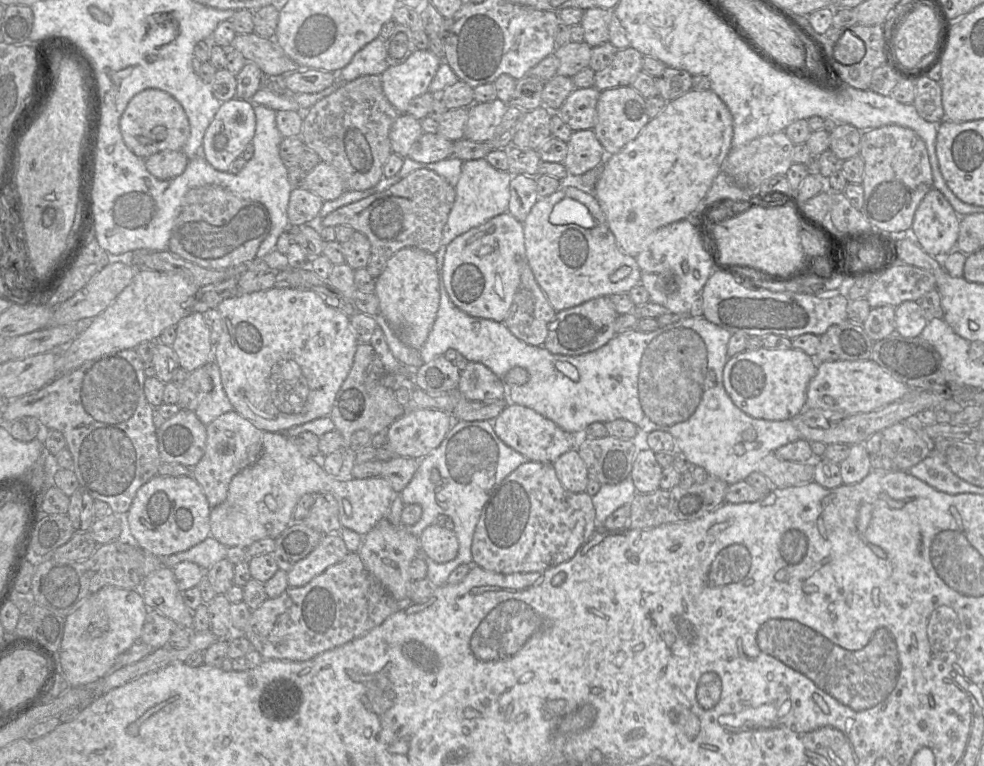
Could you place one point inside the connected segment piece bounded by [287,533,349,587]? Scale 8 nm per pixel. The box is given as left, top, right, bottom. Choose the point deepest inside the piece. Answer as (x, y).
(331, 550)

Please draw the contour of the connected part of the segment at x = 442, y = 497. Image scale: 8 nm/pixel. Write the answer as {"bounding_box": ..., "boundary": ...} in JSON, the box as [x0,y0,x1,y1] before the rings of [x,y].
{"bounding_box":[387,419,529,587],"boundary":[[[452,419],[451,429],[442,443],[424,458],[419,460],[418,469],[411,481],[401,493],[395,493],[395,497],[387,513],[387,519],[394,526],[402,526],[401,513],[404,506],[408,504],[419,504],[423,510],[421,519],[416,524],[410,527],[405,527],[416,537],[420,537],[423,530],[432,525],[438,515],[447,515],[453,520],[453,530],[459,542],[458,555],[455,559],[446,563],[437,563],[425,554],[420,553],[420,556],[423,557],[427,564],[426,578],[436,587],[445,585],[451,572],[459,565],[472,564],[471,547],[473,535],[484,505],[488,501],[493,489],[516,468],[527,461],[529,461],[527,457],[506,445],[497,436],[493,428],[493,422],[487,420],[463,421]]]}

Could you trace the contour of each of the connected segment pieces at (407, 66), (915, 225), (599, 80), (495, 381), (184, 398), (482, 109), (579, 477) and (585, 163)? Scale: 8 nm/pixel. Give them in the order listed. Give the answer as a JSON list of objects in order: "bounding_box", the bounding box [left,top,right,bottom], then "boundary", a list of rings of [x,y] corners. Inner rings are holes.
[{"bounding_box":[381,49,441,114],"boundary":[[[417,49],[405,62],[389,66],[381,74],[384,94],[400,114],[406,113],[414,98],[428,91],[441,62],[429,49]]]},{"bounding_box":[912,188,960,258],"boundary":[[[932,188],[919,204],[912,223],[913,239],[929,255],[944,258],[954,250],[960,216],[945,196]]]},{"bounding_box":[593,48,644,91],"boundary":[[[635,48],[620,49],[611,63],[595,72],[593,87],[599,91],[615,87],[631,86],[642,71],[644,56]]]},{"bounding_box":[457,361,506,401],"boundary":[[[469,361],[460,372],[457,391],[470,401],[505,400],[506,385],[484,364]]]},{"bounding_box":[178,363,213,411],"boundary":[[[209,363],[189,373],[179,388],[178,406],[195,411],[205,396],[211,392],[213,382],[209,373]]]},{"bounding_box":[464,98,508,142],"boundary":[[[496,98],[491,102],[473,103],[469,107],[464,138],[474,142],[485,142],[493,138],[508,105]]]},{"bounding_box":[554,449,589,493],"boundary":[[[570,449],[554,463],[556,474],[562,485],[573,493],[586,490],[589,474],[585,462],[577,449]]]},{"bounding_box":[563,129,606,177],"boundary":[[[593,129],[573,131],[567,148],[563,164],[570,177],[581,177],[589,170],[601,166],[606,159],[605,150]]]}]

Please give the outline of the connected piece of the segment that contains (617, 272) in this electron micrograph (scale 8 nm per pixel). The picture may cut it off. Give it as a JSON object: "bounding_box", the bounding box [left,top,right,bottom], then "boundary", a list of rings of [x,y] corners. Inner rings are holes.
{"bounding_box":[523,181,642,312],"boundary":[[[572,181],[563,182],[556,192],[536,201],[523,225],[527,263],[556,312],[594,298],[628,293],[634,286],[642,285],[636,259],[619,247],[592,191],[578,188]],[[564,198],[572,198],[584,204],[595,219],[595,227],[587,229],[577,224],[551,224],[550,214],[554,206]]]}

